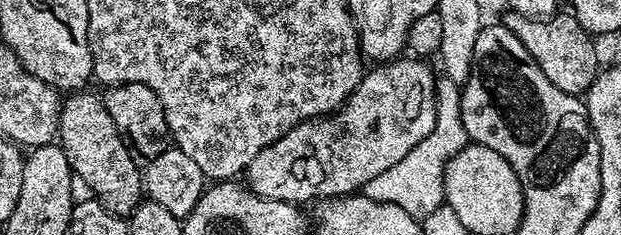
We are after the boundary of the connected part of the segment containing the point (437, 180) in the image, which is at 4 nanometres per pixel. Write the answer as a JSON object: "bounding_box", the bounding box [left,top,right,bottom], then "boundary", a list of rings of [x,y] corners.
{"bounding_box":[363,77,470,217],"boundary":[[[441,77],[437,81],[437,116],[435,117],[435,129],[398,161],[391,165],[385,173],[379,173],[379,177],[371,177],[363,188],[363,193],[380,203],[399,205],[399,209],[407,209],[407,213],[424,217],[435,213],[445,203],[445,166],[470,142],[469,134],[463,129],[463,117],[461,116],[461,87],[455,81]]]}

